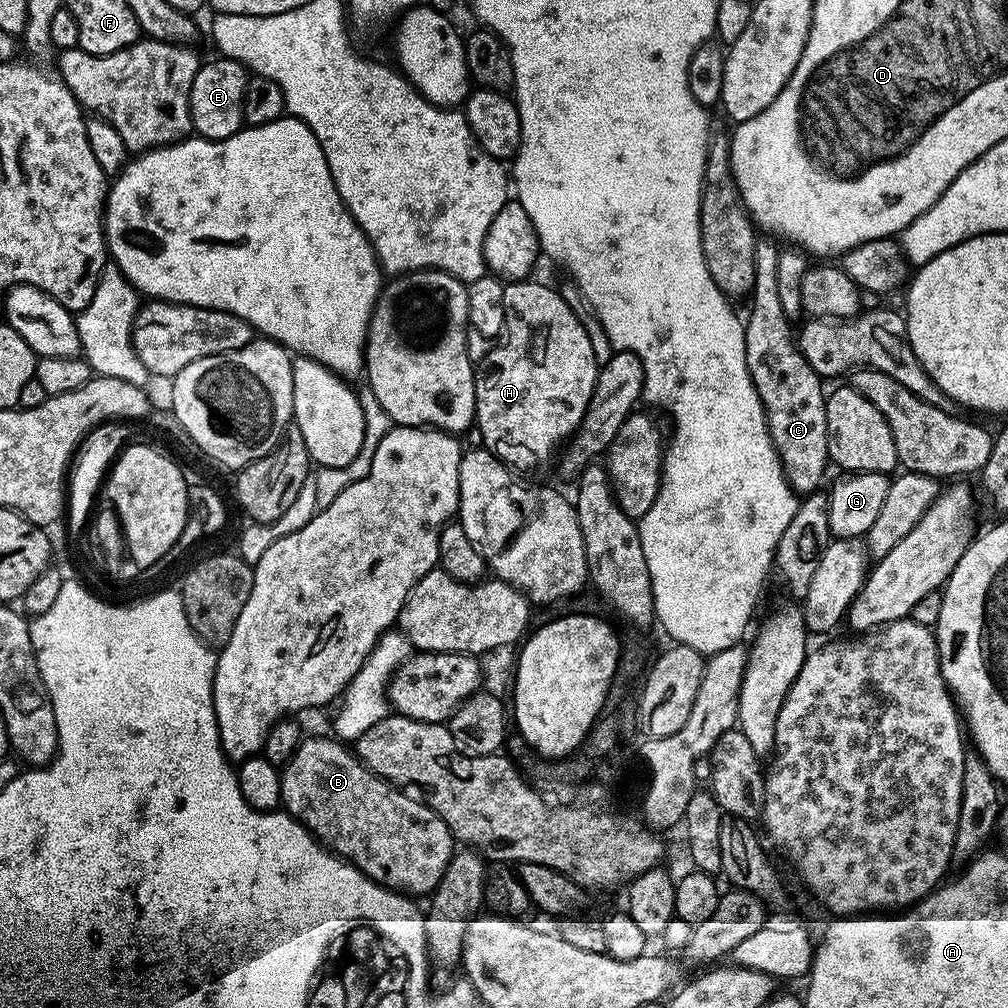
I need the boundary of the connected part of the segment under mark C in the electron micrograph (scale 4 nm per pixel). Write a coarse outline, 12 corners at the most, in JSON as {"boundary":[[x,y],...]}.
{"boundary":[[755,244],[744,341],[794,492],[829,467],[826,388],[779,301],[780,248]]}

